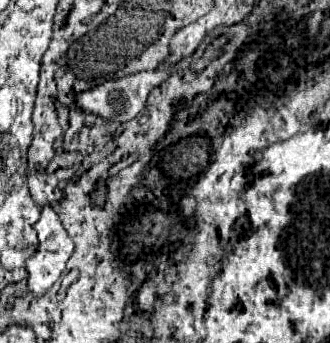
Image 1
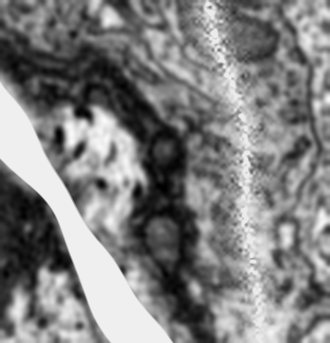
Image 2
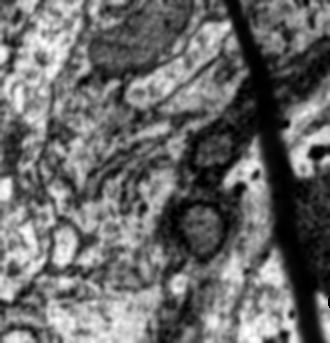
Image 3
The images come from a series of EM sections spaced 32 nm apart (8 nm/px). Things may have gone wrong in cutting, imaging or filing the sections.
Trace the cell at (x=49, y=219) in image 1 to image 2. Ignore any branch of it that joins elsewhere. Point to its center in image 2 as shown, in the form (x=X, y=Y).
(x=286, y=231)

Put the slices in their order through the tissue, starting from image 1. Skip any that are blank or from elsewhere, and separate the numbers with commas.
1, 3, 2

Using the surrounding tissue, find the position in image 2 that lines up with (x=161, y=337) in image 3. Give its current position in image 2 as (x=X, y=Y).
(x=214, y=342)

